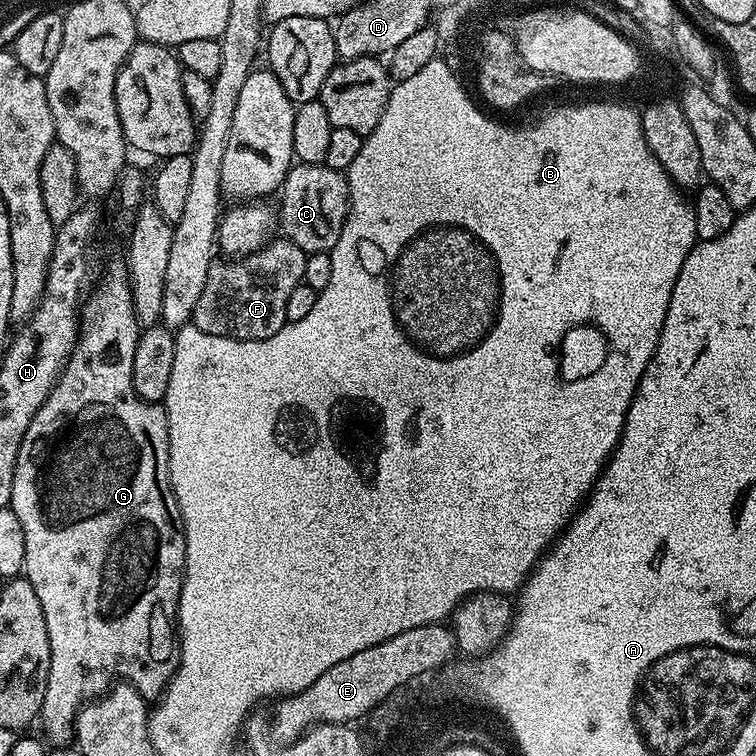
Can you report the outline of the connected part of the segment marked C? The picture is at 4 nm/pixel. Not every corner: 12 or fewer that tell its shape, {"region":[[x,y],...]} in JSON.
{"region":[[296,162],[280,185],[279,231],[331,253],[348,217],[347,175]]}

